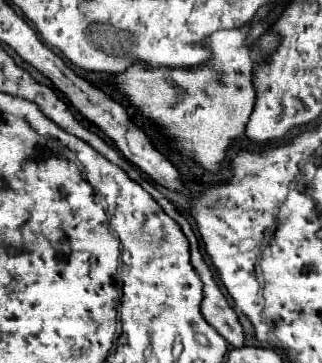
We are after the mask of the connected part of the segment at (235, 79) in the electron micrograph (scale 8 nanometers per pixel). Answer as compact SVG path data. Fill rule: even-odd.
M245 28L215 32L209 38L213 58L197 68L147 68L135 64L115 76L117 90L127 102L173 136L173 146L181 154L193 158L209 172L217 172L225 164L227 148L245 132L245 122L255 104L251 82L253 54L251 46L245 46L245 36Z

